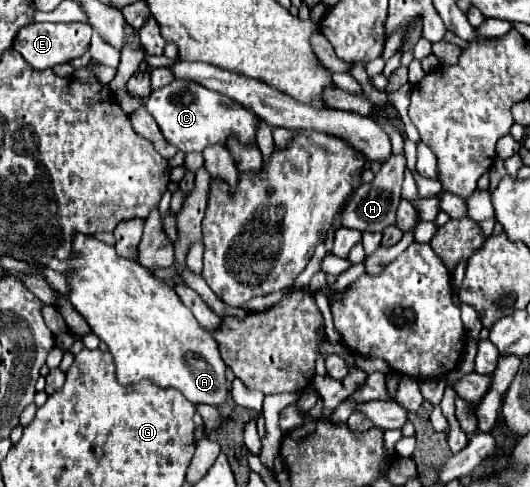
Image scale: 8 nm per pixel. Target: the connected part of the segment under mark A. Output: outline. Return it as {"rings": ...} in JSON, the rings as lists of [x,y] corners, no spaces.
{"rings":[[[75,233],[71,245],[71,257],[61,261],[53,259],[49,263],[53,271],[59,271],[69,285],[69,301],[85,317],[91,331],[109,347],[109,353],[117,365],[117,381],[121,385],[135,385],[143,379],[159,387],[179,389],[191,403],[221,405],[227,399],[227,379],[225,363],[219,355],[217,341],[199,327],[191,309],[183,305],[179,295],[161,279],[157,279],[149,269],[133,259],[123,259],[115,253],[113,245],[101,243],[91,235]]]}

